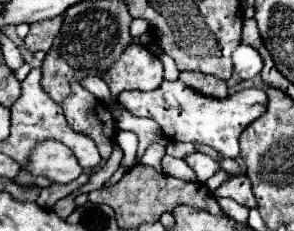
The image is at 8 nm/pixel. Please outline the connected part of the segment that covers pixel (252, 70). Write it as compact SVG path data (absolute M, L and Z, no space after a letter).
M240 45L234 55L234 71L238 71L240 79L252 79L262 71L262 57L258 55L256 49L248 47L248 45Z

